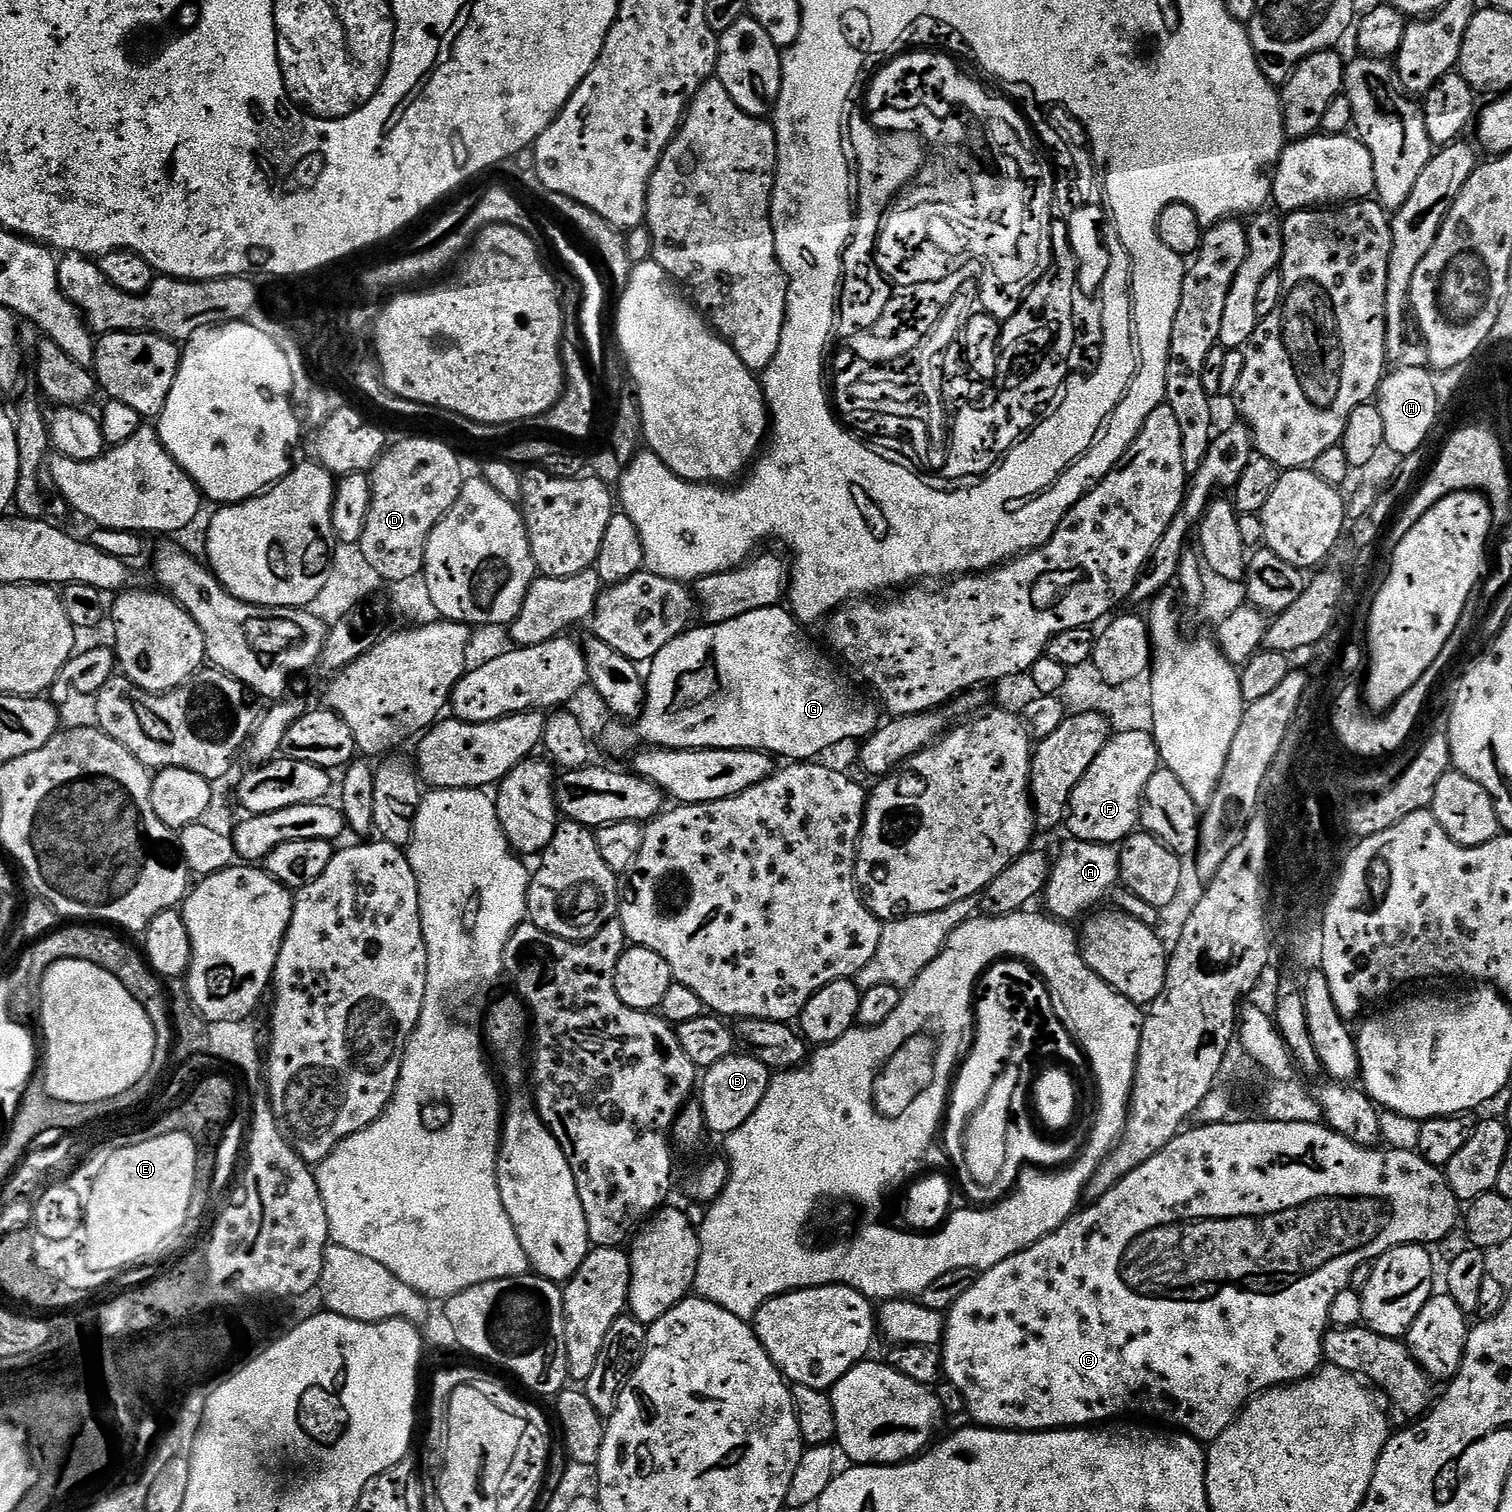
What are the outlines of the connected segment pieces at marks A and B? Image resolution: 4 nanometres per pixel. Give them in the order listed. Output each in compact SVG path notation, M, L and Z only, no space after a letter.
M1075 838L1069 841L1061 850L1060 857L1057 860L1055 857L1052 873L1048 875L1048 887L1042 893L1042 900L1048 903L1047 911L1061 922L1079 921L1099 909L1103 905L1100 903L1117 891L1122 880L1122 856L1113 845L1095 844Z
M733 1054L710 1065L703 1073L698 1088L698 1103L704 1112L704 1122L709 1133L727 1134L738 1130L758 1110L762 1098L768 1089L770 1069L759 1060L756 1054L740 1056Z

